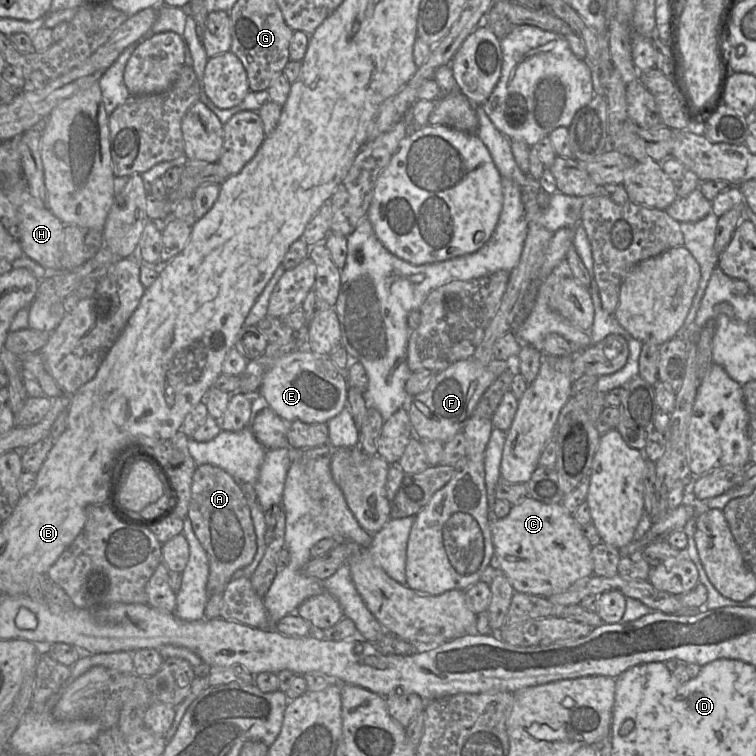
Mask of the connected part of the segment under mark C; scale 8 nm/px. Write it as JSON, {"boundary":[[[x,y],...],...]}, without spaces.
{"boundary":[[[526,497],[512,505],[509,514],[504,518],[492,518],[490,528],[494,545],[494,565],[506,575],[515,592],[548,598],[566,591],[578,580],[594,574],[592,546],[583,535],[582,526],[561,503],[544,504]]]}

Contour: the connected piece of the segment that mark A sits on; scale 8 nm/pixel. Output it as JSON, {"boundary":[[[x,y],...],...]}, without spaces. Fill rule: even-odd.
{"boundary":[[[210,464],[197,466],[192,478],[188,518],[208,557],[208,595],[223,593],[232,575],[248,566],[257,550],[250,508],[240,484],[219,467]]]}

